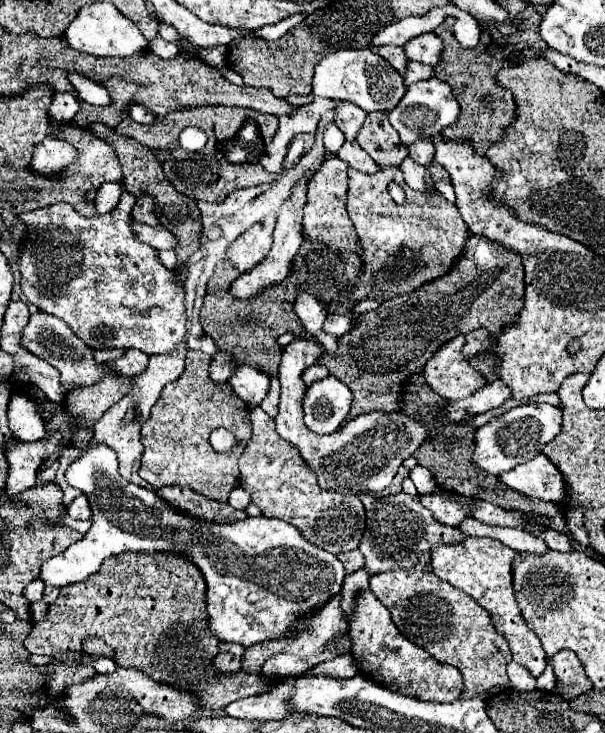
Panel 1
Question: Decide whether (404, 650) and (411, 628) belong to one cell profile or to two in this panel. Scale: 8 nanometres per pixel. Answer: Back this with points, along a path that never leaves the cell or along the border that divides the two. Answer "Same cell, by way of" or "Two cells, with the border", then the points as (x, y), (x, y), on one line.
Two cells, with the border (372, 591), (382, 602), (382, 605), (388, 608), (392, 621), (396, 624), (398, 631), (408, 641), (428, 651), (436, 661), (456, 667)

